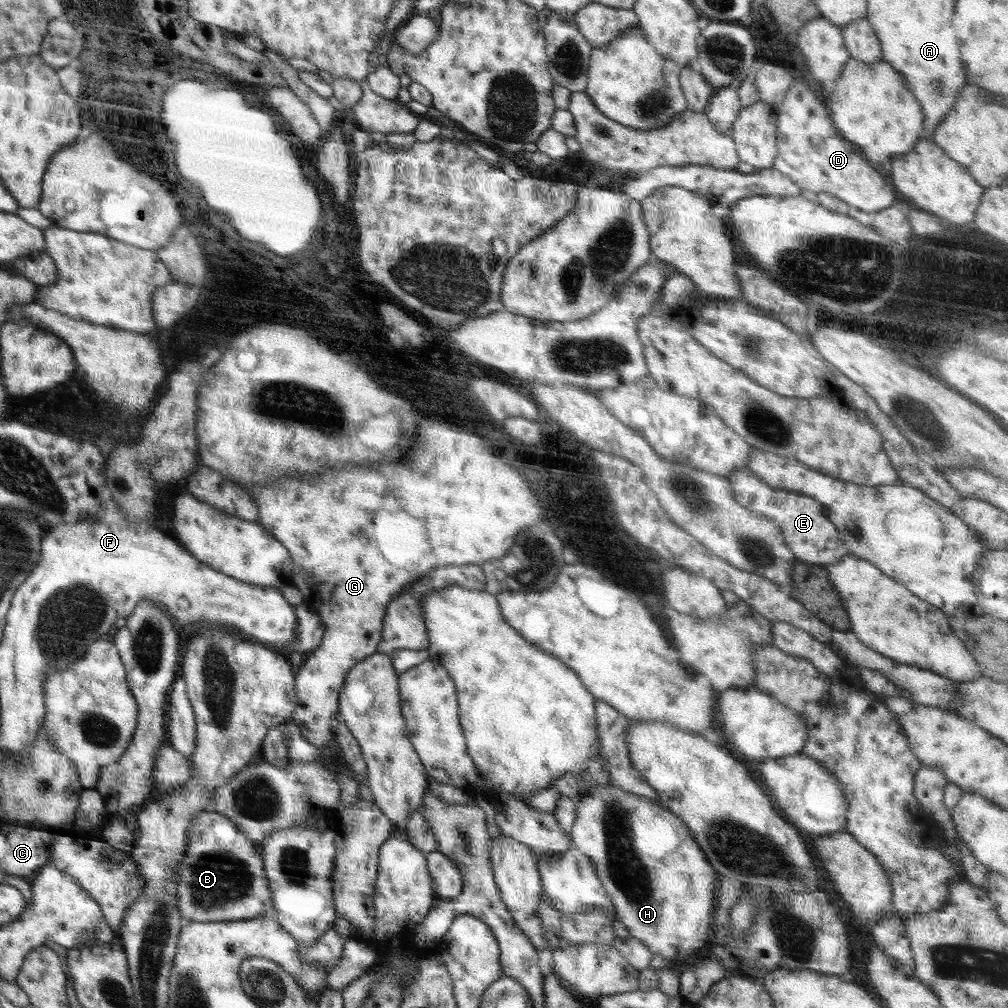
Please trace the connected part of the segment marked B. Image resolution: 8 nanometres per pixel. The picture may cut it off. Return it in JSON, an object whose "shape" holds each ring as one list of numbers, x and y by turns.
{"shape":[[212,810,192,819,186,855,178,877,176,908,185,923,239,922,275,914,260,850,236,824]]}

